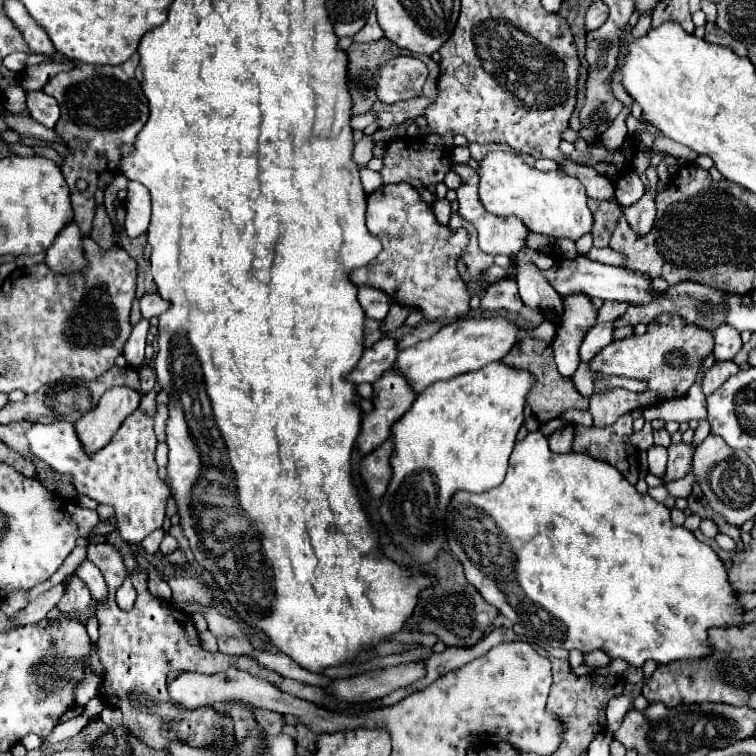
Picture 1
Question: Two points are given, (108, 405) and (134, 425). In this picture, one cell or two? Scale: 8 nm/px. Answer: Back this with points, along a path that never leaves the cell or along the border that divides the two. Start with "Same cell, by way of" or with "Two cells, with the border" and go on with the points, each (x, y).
Two cells, with the border (74, 424), (76, 435), (79, 437), (84, 451), (89, 456), (92, 456), (108, 445), (111, 438), (122, 426), (122, 423), (139, 408)

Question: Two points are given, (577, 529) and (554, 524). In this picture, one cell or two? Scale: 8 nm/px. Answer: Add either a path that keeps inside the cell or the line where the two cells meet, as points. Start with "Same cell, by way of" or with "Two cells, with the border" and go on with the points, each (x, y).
Same cell, by way of (560, 524)

